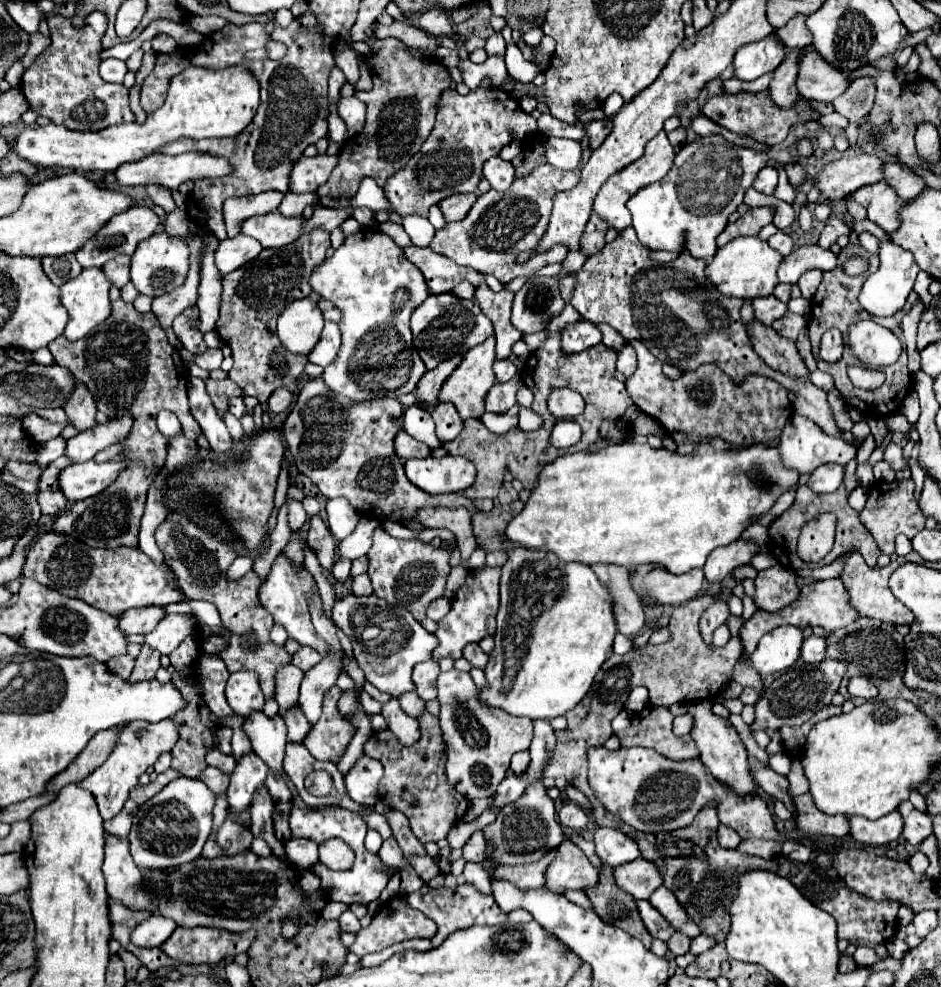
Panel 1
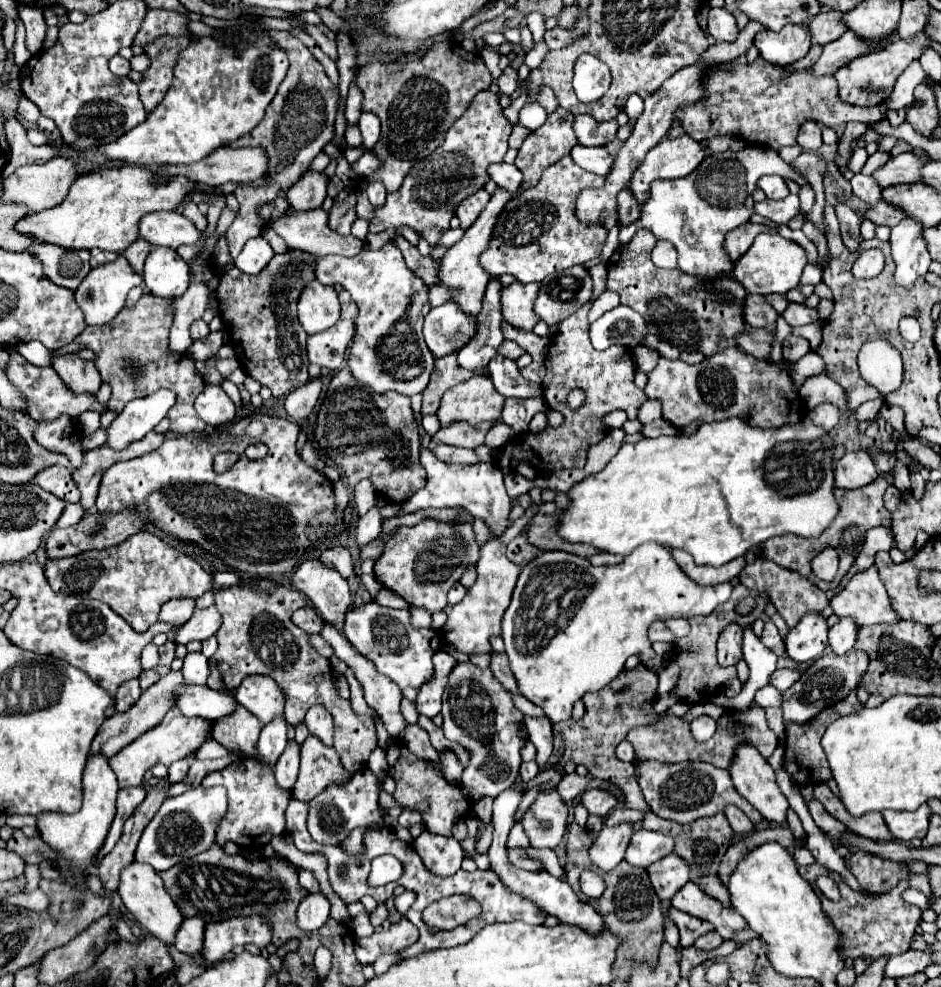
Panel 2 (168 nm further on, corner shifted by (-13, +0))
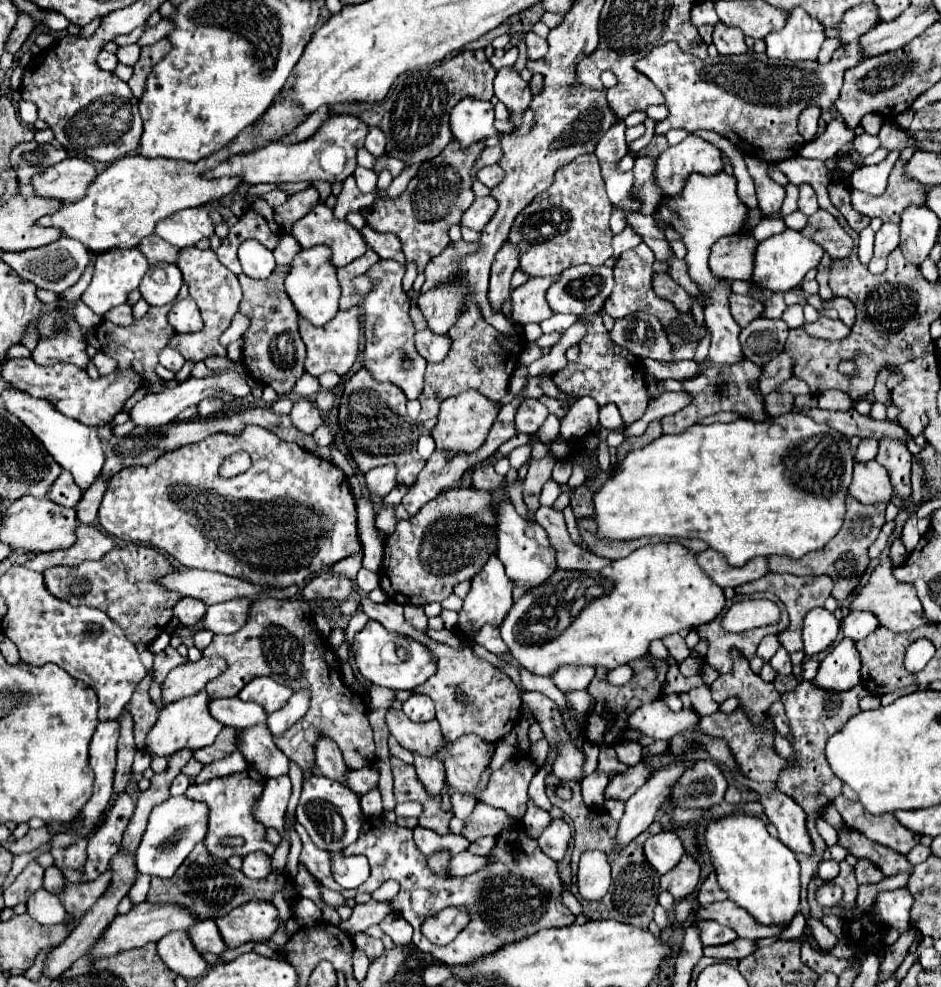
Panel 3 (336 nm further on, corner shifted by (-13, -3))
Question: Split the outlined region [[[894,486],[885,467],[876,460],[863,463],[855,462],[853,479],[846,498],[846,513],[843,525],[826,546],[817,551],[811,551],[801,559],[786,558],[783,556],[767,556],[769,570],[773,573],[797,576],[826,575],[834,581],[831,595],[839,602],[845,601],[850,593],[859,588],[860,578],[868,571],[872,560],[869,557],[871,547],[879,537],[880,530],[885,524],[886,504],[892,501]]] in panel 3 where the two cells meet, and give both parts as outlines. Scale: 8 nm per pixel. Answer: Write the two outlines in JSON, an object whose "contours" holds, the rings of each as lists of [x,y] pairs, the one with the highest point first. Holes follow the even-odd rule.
{"contours":[[[[876,460],[855,462],[849,496],[863,505],[887,504],[892,501],[894,486],[885,467]]],[[[852,496],[846,498],[846,513],[843,525],[826,546],[817,551],[811,551],[801,559],[786,558],[783,556],[767,556],[769,570],[773,573],[797,576],[826,575],[834,581],[831,595],[839,602],[845,601],[850,593],[859,588],[860,578],[868,571],[872,560],[869,557],[871,547],[879,537],[880,530],[885,524],[886,504],[863,505]]]]}

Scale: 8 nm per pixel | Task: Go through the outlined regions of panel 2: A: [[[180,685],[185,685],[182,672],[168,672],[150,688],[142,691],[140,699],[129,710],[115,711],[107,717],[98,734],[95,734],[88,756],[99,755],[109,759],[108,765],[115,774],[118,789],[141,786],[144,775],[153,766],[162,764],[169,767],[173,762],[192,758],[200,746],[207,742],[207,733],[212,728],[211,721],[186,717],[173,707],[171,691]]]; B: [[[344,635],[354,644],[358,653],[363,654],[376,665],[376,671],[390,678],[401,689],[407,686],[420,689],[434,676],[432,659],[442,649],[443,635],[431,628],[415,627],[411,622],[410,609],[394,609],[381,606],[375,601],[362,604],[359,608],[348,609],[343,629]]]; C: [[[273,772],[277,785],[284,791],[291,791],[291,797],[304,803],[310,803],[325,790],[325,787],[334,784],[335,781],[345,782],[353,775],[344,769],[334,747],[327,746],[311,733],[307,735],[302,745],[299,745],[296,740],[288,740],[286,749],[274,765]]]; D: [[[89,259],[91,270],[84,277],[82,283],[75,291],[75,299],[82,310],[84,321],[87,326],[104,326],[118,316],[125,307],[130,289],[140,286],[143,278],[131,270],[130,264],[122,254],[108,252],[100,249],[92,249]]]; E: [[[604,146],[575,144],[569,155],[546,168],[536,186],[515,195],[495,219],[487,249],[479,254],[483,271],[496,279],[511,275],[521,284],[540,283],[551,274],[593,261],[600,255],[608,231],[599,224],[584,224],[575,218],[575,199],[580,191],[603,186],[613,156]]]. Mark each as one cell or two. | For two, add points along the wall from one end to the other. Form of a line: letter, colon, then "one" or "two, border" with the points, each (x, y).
A: two, border (172, 706), (156, 725), (122, 747), (109, 759)
B: one
C: two, border (301, 745), (298, 750), (298, 775), (293, 783), (292, 790)
D: two, border (119, 255), (111, 261), (91, 268)
E: two, border (570, 155), (571, 159), (580, 167), (604, 177)

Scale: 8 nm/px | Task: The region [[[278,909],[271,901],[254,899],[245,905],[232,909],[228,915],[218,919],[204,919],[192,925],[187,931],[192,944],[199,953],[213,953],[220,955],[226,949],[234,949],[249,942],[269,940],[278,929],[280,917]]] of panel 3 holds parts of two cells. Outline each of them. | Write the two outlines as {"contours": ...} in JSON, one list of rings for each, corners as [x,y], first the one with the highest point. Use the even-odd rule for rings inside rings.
{"contours":[[[[254,899],[215,920],[228,949],[249,942],[269,940],[278,929],[280,917],[271,901]]],[[[201,920],[198,924],[192,925],[187,931],[192,944],[201,954],[216,953],[216,955],[220,955],[228,949],[215,920]]]]}

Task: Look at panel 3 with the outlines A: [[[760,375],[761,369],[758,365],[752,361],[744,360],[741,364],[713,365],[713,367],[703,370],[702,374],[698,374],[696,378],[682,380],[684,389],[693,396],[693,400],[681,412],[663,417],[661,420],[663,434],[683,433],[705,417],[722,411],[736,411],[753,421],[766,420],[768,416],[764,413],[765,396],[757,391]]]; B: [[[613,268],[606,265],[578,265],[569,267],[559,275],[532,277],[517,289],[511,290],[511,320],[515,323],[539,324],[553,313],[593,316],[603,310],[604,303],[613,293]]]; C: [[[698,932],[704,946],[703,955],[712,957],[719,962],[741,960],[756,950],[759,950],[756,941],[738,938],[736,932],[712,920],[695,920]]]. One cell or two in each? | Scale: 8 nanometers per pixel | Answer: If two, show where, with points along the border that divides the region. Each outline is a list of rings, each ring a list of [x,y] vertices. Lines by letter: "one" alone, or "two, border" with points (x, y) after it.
A: one
B: two, border (559, 276), (545, 294), (548, 306), (553, 312)
C: two, border (738, 939), (730, 943), (704, 946)

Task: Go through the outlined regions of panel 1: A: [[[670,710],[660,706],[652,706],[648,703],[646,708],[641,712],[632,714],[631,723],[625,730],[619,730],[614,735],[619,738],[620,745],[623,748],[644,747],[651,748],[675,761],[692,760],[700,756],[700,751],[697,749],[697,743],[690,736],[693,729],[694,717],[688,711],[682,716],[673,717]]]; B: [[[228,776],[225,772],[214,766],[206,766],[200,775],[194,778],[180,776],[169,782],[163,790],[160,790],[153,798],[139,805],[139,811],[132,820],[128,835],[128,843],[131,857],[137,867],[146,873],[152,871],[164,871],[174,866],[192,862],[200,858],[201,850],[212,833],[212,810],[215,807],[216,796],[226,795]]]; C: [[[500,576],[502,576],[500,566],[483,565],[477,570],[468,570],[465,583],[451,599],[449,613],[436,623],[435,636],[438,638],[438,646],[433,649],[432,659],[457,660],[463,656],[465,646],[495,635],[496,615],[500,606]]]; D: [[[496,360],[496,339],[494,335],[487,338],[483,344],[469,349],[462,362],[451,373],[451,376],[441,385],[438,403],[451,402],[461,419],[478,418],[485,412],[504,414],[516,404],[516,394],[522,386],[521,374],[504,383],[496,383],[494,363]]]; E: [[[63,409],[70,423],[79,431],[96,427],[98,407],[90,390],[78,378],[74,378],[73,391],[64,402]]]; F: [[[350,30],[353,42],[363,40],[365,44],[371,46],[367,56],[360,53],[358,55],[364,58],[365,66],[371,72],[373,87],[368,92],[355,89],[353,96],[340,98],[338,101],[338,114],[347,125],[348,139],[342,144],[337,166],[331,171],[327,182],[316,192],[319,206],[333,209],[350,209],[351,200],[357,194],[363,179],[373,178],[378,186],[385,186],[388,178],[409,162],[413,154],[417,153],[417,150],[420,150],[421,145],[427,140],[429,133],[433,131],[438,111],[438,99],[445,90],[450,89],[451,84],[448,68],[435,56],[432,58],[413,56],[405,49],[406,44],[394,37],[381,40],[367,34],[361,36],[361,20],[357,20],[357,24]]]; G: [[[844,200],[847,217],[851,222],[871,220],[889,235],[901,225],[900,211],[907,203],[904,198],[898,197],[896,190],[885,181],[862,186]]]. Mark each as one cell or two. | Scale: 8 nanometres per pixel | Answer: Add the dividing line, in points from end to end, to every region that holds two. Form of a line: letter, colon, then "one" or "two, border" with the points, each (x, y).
A: two, border (674, 718), (671, 724), (672, 731), (677, 735), (689, 735)
B: two, border (195, 778), (202, 781), (216, 795)
C: one
D: two, border (496, 383), (486, 393), (484, 401), (484, 408), (486, 410)
E: one
F: two, border (353, 95), (365, 105), (365, 123), (361, 131), (348, 137)
G: two, border (846, 201), (851, 199), (858, 202), (865, 209), (867, 218)

